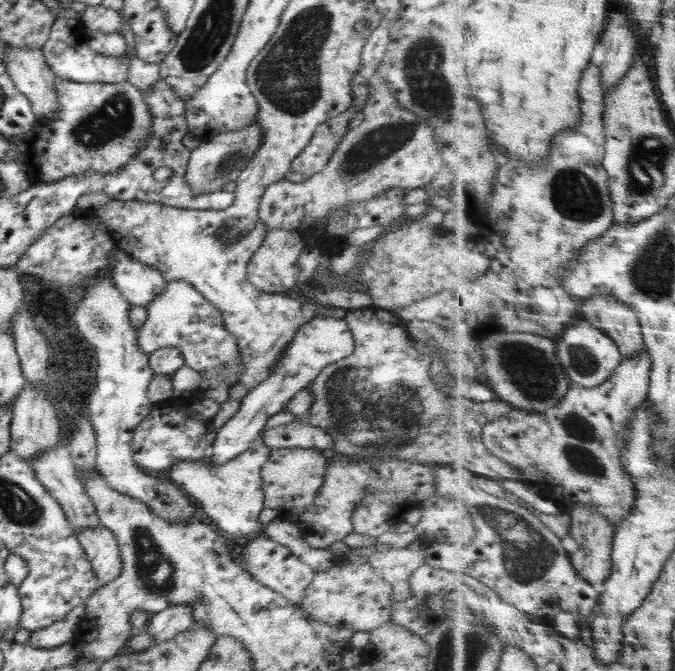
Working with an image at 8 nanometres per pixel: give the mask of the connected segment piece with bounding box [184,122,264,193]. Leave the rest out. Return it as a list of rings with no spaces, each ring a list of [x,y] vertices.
[[[256,122],[250,123],[240,131],[221,133],[202,140],[200,146],[191,151],[184,181],[190,185],[194,193],[222,191],[226,183],[235,182],[241,176],[248,162],[252,162],[252,156],[260,152],[262,140],[264,133]]]

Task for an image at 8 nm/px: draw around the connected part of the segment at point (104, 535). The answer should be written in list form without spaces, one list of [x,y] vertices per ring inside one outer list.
[[[100,522],[97,526],[76,526],[75,535],[83,546],[98,583],[104,585],[120,576],[123,562],[118,541],[108,528]]]

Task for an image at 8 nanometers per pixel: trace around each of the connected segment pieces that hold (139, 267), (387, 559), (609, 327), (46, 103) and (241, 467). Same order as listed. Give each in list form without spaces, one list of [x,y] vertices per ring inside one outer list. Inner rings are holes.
[[[118,246],[112,252],[116,265],[111,270],[111,279],[130,304],[147,307],[156,296],[164,292],[167,282],[159,270],[132,259]]]
[[[379,548],[369,558],[375,568],[392,585],[392,603],[413,598],[410,588],[411,574],[425,564],[425,549]]]
[[[600,294],[580,298],[584,319],[606,331],[618,344],[625,358],[647,350],[639,313],[615,296]]]
[[[10,47],[1,61],[17,89],[30,100],[37,118],[54,118],[60,112],[54,74],[41,49]]]
[[[256,440],[248,450],[241,452],[226,464],[210,465],[205,459],[177,460],[170,466],[170,478],[187,496],[194,496],[206,513],[206,521],[217,530],[230,536],[259,534],[263,525],[258,521],[264,506],[263,480],[260,476],[263,464],[271,449]]]

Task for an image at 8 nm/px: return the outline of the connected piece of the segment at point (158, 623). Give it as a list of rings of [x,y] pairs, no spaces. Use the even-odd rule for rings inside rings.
[[[182,604],[166,608],[164,611],[154,614],[144,632],[152,635],[154,644],[165,644],[166,641],[172,640],[178,633],[181,634],[194,624],[192,607]]]

